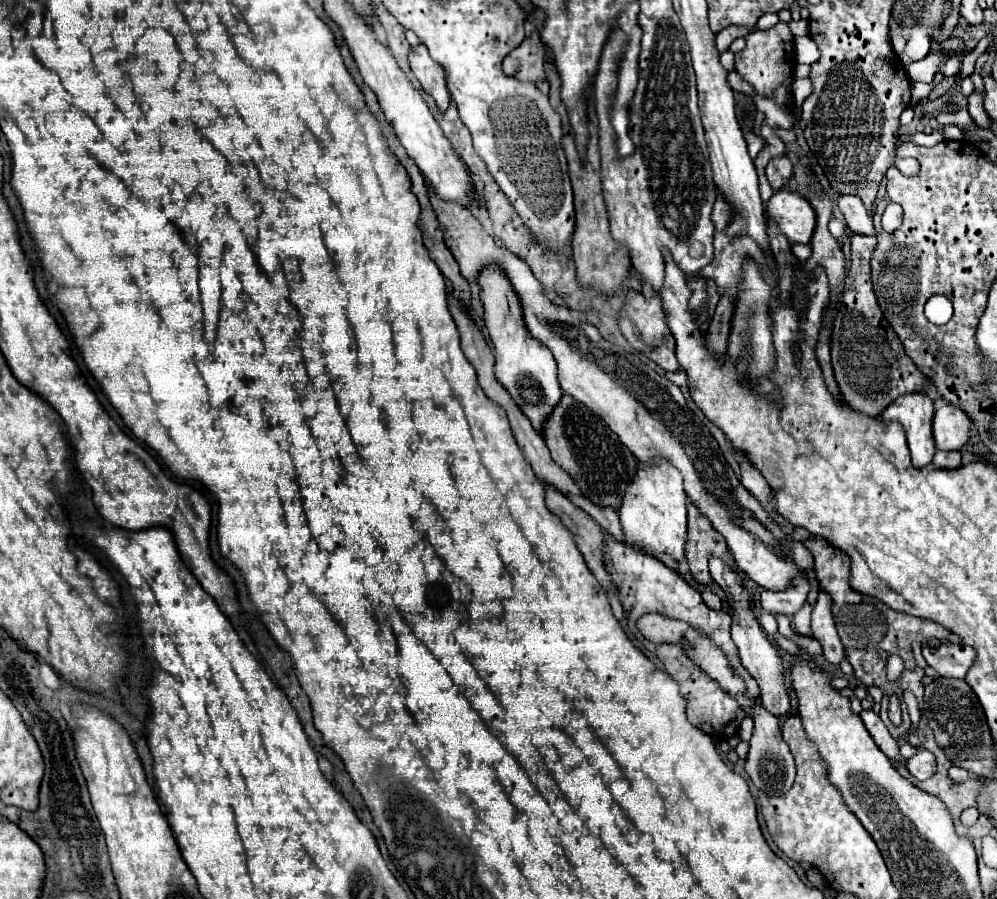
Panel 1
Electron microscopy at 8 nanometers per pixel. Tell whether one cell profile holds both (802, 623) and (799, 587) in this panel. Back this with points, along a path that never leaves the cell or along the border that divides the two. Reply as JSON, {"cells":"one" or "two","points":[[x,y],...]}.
{"cells":"two","points":[[792,618],[803,608],[803,606],[807,602],[807,597],[811,590],[811,586],[806,576]]}

